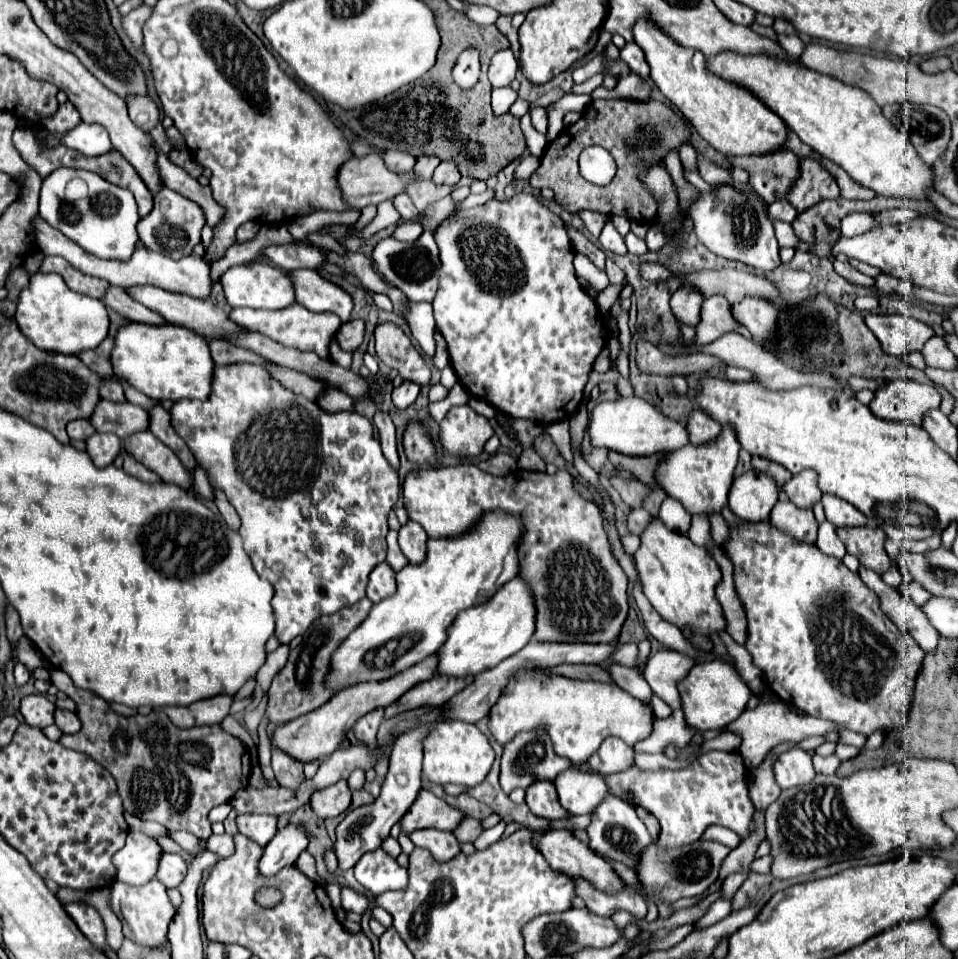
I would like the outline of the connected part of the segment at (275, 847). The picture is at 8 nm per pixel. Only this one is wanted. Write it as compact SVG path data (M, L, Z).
M288 825L280 829L274 839L264 847L264 853L258 861L258 871L264 877L276 875L282 867L294 865L298 855L308 845L308 833L302 825Z

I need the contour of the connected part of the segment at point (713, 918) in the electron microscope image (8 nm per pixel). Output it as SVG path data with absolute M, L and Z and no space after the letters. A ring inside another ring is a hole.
M718 899L718 901L714 901L714 903L708 907L708 911L704 913L704 917L696 921L696 927L698 927L698 929L704 929L704 927L708 927L708 925L720 921L720 919L724 919L730 911L732 911L732 909L730 909L730 899Z

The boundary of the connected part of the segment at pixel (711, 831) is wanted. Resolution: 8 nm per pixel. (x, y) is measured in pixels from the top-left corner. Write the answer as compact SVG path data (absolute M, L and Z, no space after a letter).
M720 825L708 827L700 839L702 839L702 841L718 841L718 843L722 843L722 845L728 845L730 849L734 849L734 847L740 843L740 837L738 837L734 831L726 829L726 827L720 827Z

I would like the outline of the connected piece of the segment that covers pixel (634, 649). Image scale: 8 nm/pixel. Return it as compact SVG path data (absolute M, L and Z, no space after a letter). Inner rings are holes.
M628 643L628 645L618 645L618 653L612 655L612 659L616 663L624 663L628 667L638 667L638 645L636 643Z

